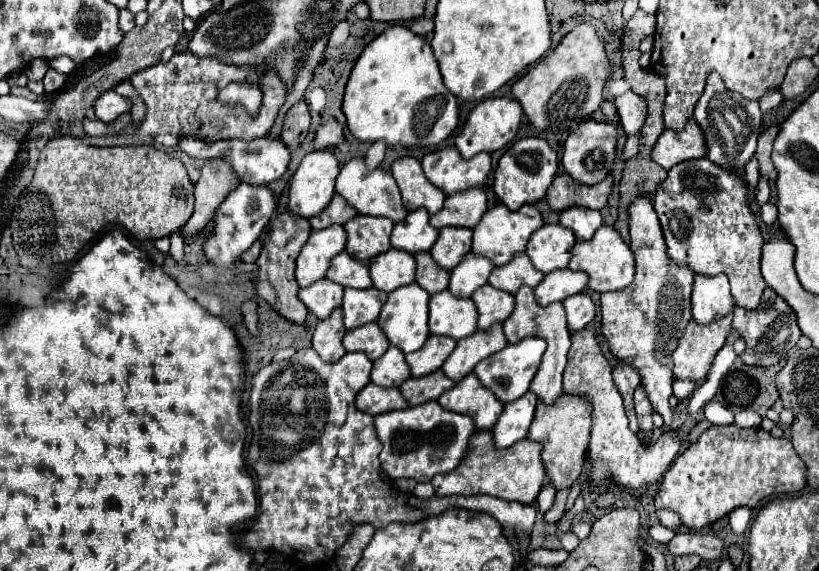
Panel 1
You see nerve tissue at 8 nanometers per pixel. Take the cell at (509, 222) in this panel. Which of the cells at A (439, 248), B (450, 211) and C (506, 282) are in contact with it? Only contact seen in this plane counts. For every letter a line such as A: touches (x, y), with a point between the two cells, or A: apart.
A: touches (472, 239)
B: touches (480, 219)
C: touches (511, 259)

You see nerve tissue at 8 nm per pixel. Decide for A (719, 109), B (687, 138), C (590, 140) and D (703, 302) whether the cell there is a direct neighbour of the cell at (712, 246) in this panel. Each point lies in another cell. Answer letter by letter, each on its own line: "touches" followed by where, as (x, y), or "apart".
A: touches (723, 166)
B: touches (686, 161)
C: apart
D: touches (727, 279)

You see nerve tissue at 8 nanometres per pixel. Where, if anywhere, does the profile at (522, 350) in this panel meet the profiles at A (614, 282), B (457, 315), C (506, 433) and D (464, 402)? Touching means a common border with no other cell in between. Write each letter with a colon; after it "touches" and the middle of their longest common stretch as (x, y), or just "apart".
A: apart
B: apart
C: touches (517, 398)
D: touches (487, 388)

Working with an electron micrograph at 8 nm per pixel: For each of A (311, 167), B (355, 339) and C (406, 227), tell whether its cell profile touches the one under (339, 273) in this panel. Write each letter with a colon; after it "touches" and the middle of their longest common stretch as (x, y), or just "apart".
A: apart
B: apart
C: apart

